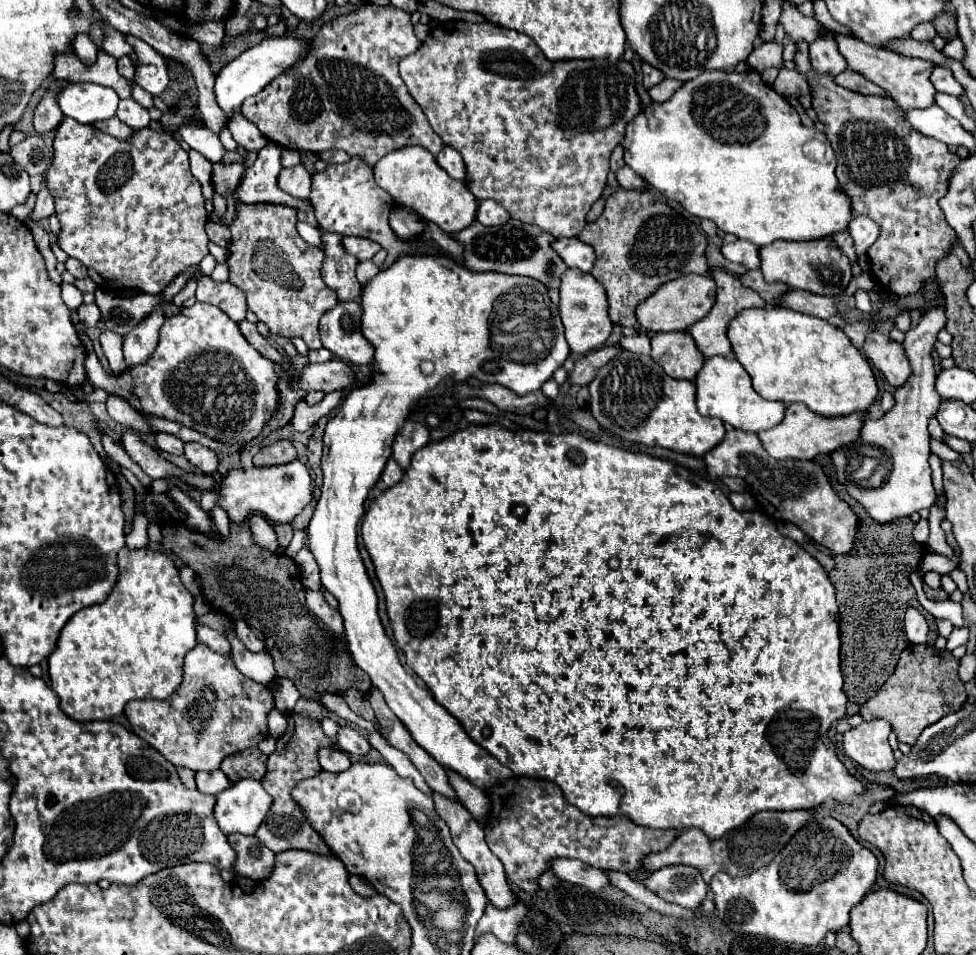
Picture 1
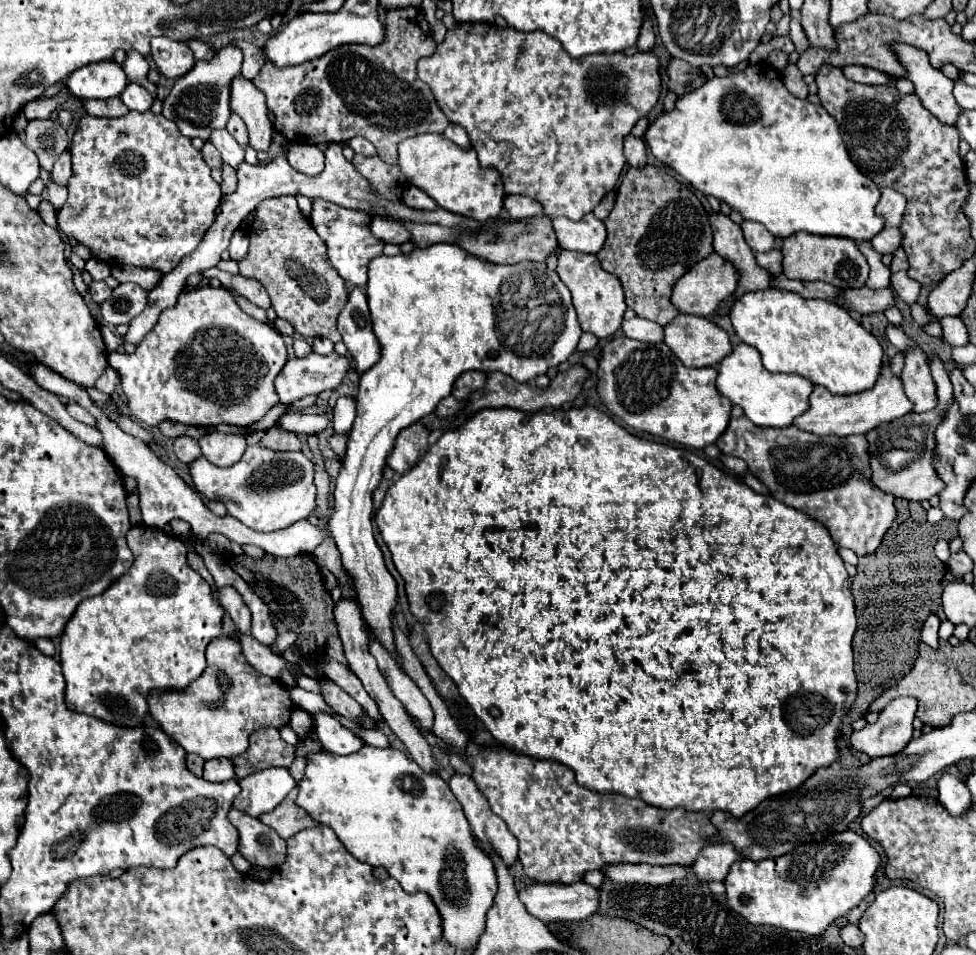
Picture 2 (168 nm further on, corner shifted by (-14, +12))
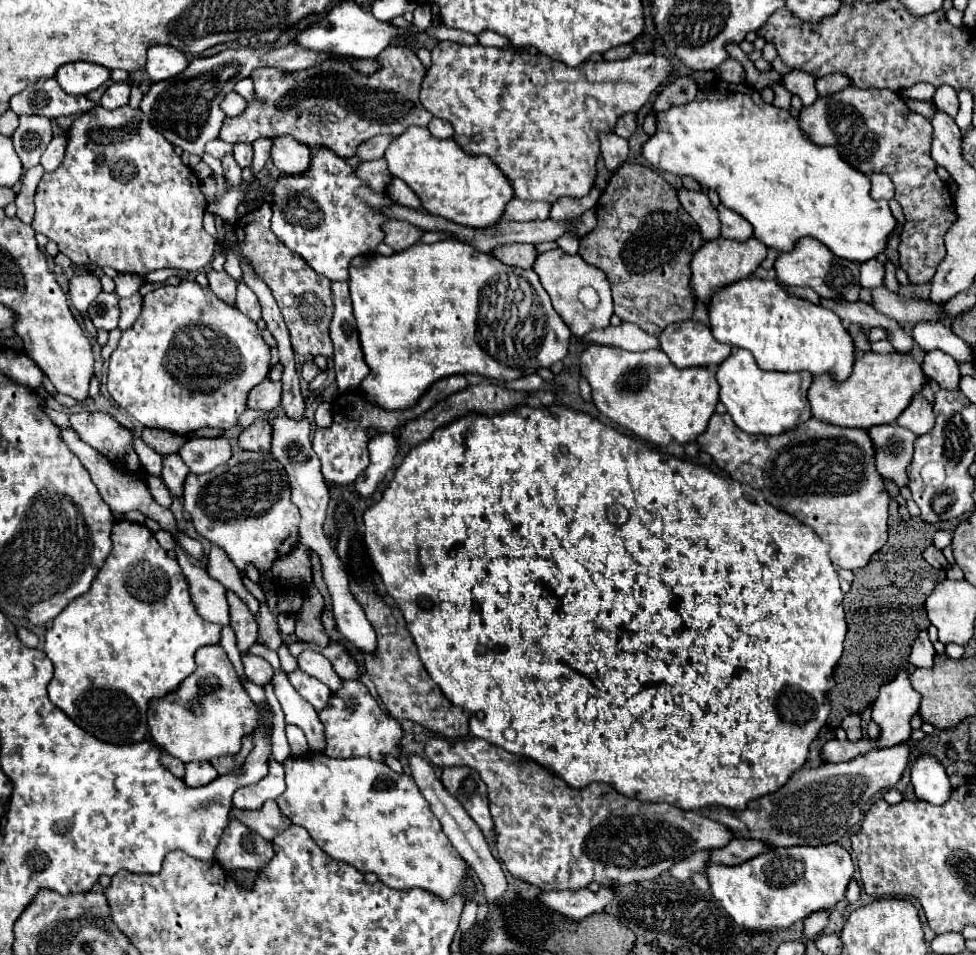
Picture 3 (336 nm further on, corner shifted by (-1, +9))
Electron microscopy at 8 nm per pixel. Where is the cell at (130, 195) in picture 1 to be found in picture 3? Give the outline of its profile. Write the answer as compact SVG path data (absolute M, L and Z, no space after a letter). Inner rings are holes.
M96 106L76 118L68 130L64 162L56 172L42 176L34 200L36 216L32 228L54 240L74 266L110 266L122 274L144 276L160 268L200 272L214 258L216 238L202 228L208 202L202 196L198 176L174 154L174 146L152 128L146 114L130 106L116 110Z

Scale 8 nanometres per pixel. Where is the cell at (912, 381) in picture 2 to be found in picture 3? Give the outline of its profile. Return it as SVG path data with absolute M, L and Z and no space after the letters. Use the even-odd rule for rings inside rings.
M918 392L918 396L914 396L914 400L910 402L910 406L898 416L896 422L898 422L900 426L912 430L914 434L922 436L922 434L930 432L932 426L934 426L932 404Z

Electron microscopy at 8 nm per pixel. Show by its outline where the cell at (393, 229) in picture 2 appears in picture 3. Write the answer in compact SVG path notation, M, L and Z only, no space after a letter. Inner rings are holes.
M388 220L386 224L382 224L382 232L384 232L384 244L388 244L394 252L414 246L422 236L422 230L400 220Z

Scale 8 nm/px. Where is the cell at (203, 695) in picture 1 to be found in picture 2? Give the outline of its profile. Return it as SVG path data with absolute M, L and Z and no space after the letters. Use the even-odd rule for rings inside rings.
M221 635L207 647L207 669L183 691L153 691L147 697L151 717L187 753L217 759L241 755L249 745L249 735L261 727L285 727L293 703L289 689L271 677L259 675L241 653L237 637Z

